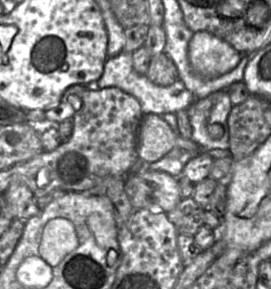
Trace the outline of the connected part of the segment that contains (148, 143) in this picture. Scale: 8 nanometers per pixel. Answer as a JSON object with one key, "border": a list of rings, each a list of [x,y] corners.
{"border":[[[144,115],[138,130],[138,157],[145,162],[156,162],[174,148],[180,147],[199,155],[200,147],[191,139],[176,134],[160,115]]]}

